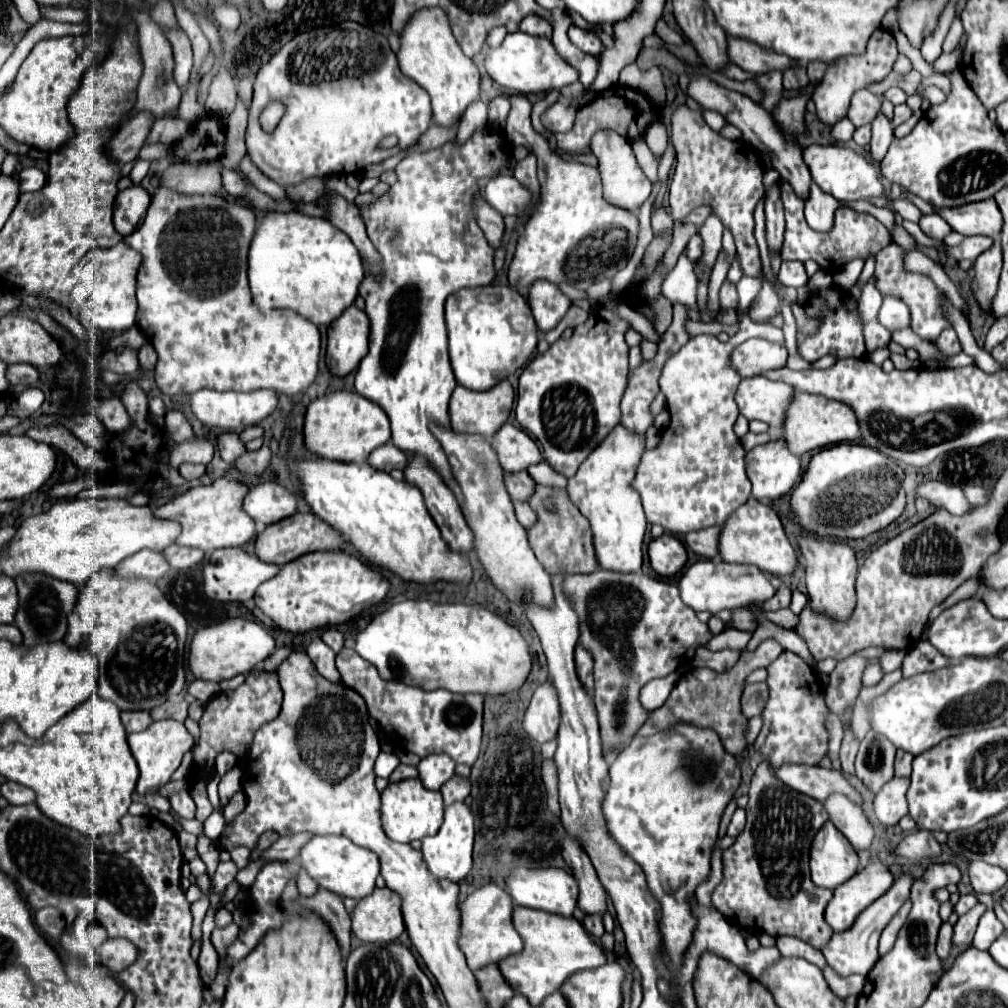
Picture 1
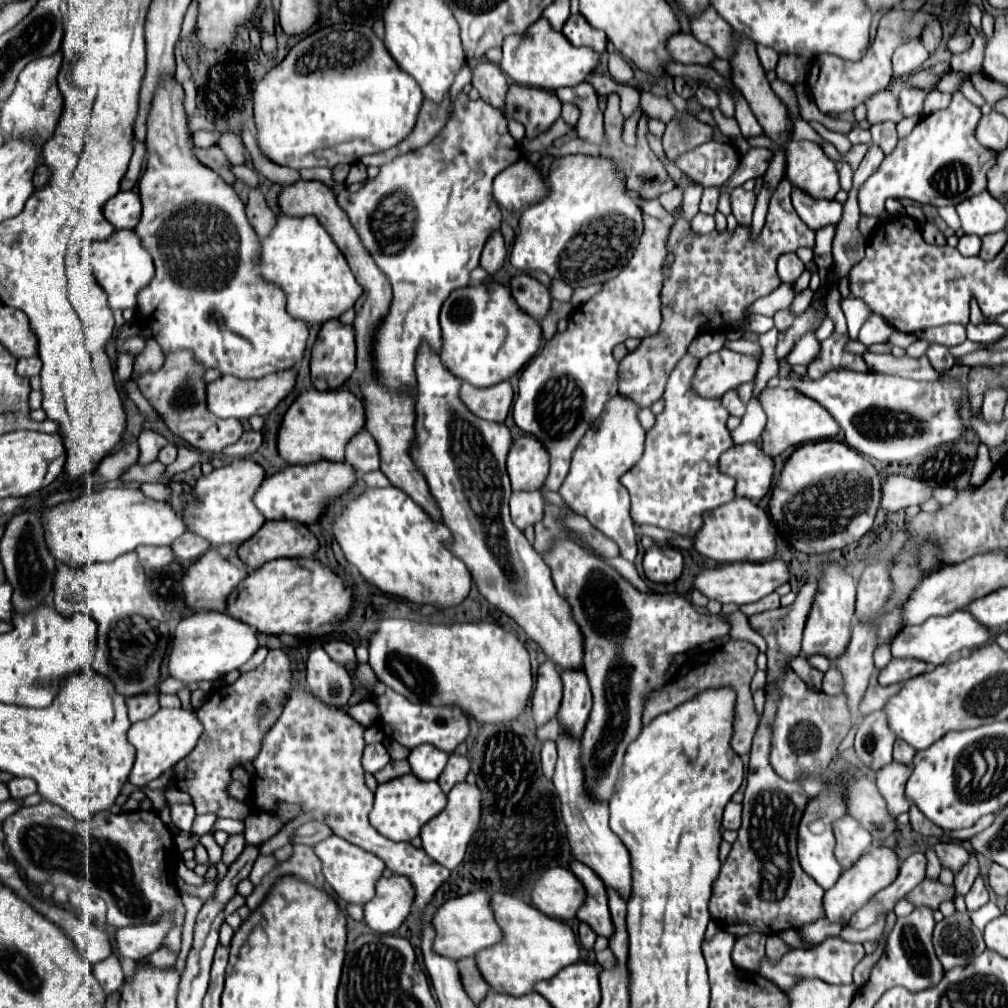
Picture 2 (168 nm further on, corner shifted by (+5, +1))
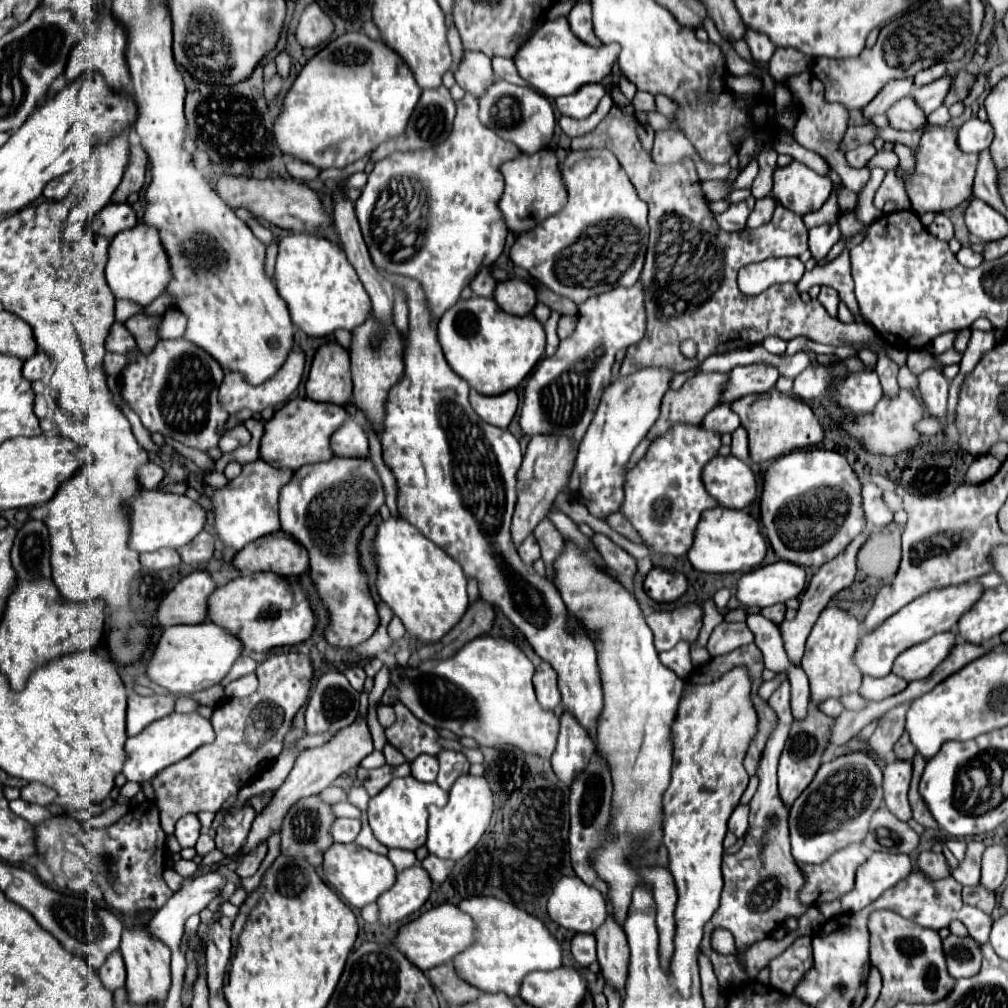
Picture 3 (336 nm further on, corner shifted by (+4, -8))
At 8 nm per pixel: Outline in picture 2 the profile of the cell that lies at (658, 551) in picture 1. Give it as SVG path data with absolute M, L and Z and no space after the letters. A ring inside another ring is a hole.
M653 545L645 551L643 569L653 583L673 583L683 571L683 557L675 547Z

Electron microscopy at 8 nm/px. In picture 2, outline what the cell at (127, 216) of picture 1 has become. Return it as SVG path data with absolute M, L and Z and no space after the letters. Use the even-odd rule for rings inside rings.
M119 191L103 207L105 219L115 229L133 229L141 217L141 201L133 191Z

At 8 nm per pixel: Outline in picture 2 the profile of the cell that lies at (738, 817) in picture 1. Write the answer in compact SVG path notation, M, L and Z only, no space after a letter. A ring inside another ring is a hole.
M727 803L725 815L723 815L723 829L737 831L741 825L741 805L739 803Z

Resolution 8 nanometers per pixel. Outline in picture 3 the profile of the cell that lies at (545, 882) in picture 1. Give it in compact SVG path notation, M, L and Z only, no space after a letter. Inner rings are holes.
M562 878L548 900L550 918L572 932L594 934L608 918L604 896L578 878Z

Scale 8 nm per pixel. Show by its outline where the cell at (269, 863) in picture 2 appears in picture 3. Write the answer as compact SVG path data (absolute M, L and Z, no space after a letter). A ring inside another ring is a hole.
M260 842L252 852L248 852L246 856L242 854L242 856L238 856L236 858L236 874L238 876L252 876L256 870L258 870L258 866L260 866L260 862L264 860L264 856L266 856L266 842Z

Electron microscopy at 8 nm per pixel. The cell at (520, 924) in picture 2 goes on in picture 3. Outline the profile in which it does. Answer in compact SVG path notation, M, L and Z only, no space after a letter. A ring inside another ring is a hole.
M468 898L458 904L474 920L474 944L454 956L456 974L480 992L506 992L518 996L522 978L534 970L556 970L562 966L562 950L546 926L528 912L498 898Z

